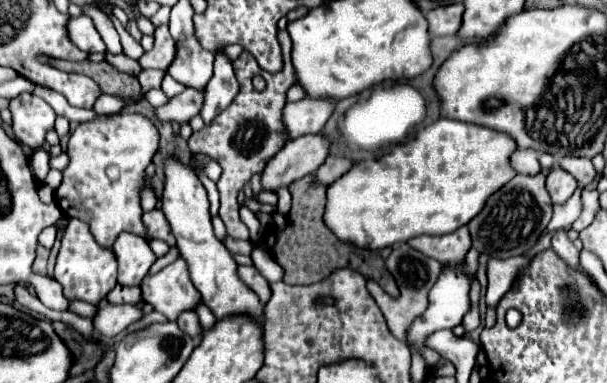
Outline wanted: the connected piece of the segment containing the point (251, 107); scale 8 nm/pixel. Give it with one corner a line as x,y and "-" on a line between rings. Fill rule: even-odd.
287,30
279,32
279,44
285,54
285,68
277,74
269,74
269,72
261,70
257,60
247,50
241,52
241,56
233,62
237,82
243,82
239,86
239,94
209,126
205,126
199,132
193,132
193,136
189,140
189,148
193,154
207,154
209,158
213,158
215,162
221,164
223,174
217,182
217,190
219,190
219,198
221,198
219,216
225,222
227,234
233,238
239,238
239,240
249,238
249,230
239,218
239,202
237,202
239,190
253,174
263,172
267,160
271,156
275,156
275,152
279,152
279,148
283,148
285,142
289,142
289,136
287,136
287,130
283,124
283,108
287,104
287,90
297,80
295,80
295,68
293,68
293,76
291,76
291,66
293,66
291,64
291,38
289,38
-
255,74
263,76
267,82
267,88
263,92
255,92
255,88
251,86
251,78

